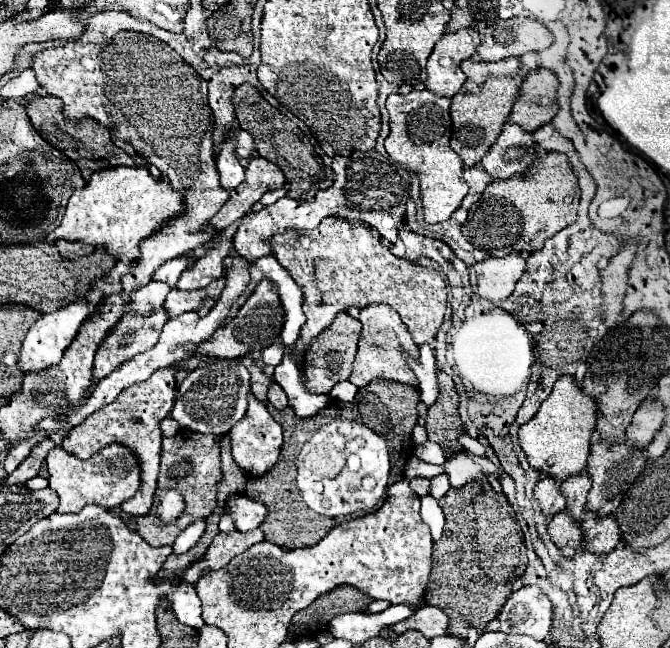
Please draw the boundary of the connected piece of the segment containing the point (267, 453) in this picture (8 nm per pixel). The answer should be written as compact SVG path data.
M252 393L248 397L248 413L242 421L238 421L232 429L230 429L230 439L232 439L232 457L236 461L236 465L246 471L246 475L250 477L260 477L264 473L268 473L278 457L280 457L280 449L282 449L282 427L272 419L272 415L268 413L266 405L260 403Z

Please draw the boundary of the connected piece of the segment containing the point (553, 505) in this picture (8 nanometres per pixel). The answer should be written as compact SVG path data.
M542 477L534 489L534 497L540 503L540 509L552 517L556 513L560 513L566 507L566 499L560 491L560 483L554 481L552 477Z

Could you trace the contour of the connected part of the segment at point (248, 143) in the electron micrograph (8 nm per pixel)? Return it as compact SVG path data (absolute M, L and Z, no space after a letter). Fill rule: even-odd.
M244 129L236 131L236 157L240 159L250 159L252 151L254 151L254 139L250 137L250 133L246 133Z

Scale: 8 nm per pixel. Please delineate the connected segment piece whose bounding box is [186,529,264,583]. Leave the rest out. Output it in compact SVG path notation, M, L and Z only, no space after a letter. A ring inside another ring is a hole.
M260 529L242 533L242 531L232 531L232 533L220 533L212 545L206 551L206 559L190 565L186 569L186 581L194 583L200 579L200 573L206 569L222 569L226 563L230 563L236 555L244 553L252 545L264 541L264 533Z

